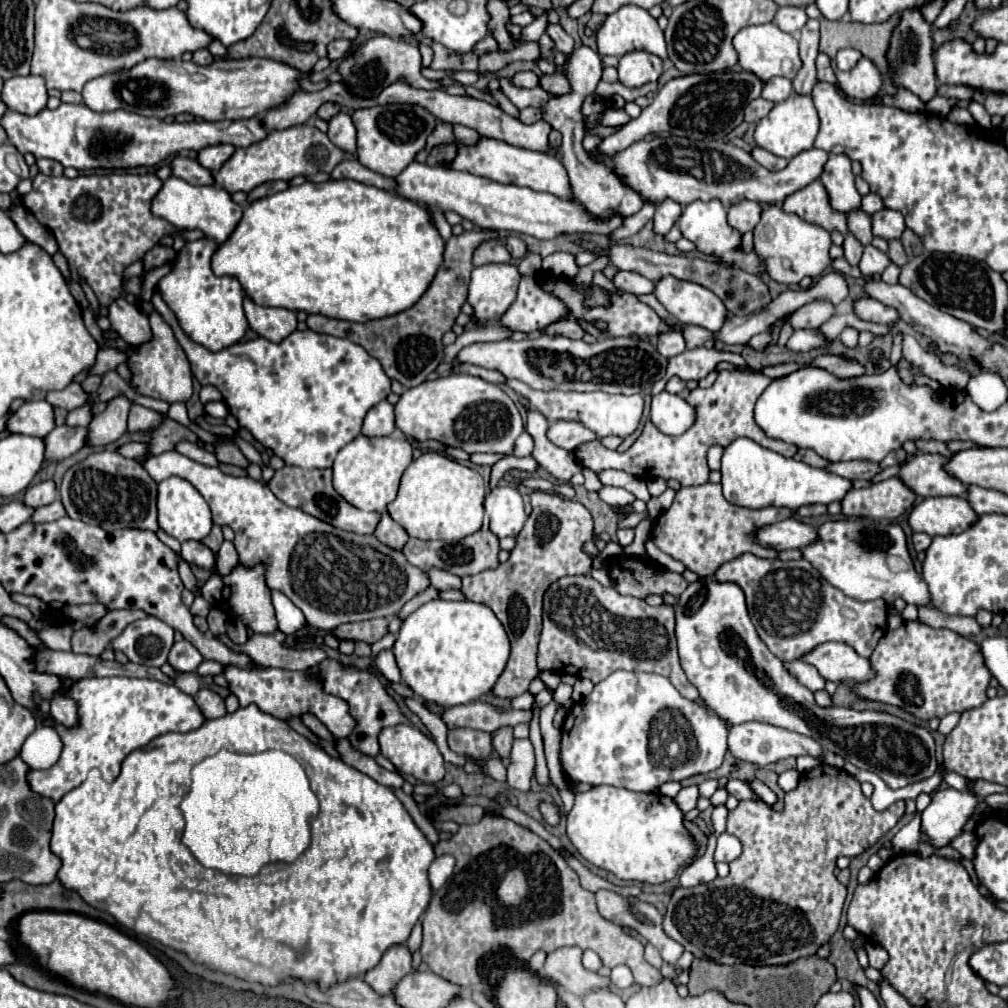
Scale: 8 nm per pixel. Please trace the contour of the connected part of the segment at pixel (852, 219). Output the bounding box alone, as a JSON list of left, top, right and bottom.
[848,210,872,246]

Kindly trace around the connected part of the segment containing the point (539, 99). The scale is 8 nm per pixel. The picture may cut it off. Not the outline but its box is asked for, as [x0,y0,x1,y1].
[499,78,549,110]

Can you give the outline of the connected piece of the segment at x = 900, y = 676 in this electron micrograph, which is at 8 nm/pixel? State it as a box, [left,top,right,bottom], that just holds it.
[850,620,992,720]

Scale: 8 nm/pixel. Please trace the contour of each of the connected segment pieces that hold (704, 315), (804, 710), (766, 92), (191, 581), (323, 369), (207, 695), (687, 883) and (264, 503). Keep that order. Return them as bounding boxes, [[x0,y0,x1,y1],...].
[[654,276,728,332],[676,578,938,788],[762,78,792,102],[178,556,198,592],[152,292,390,468],[194,688,226,718],[680,846,716,888],[144,452,430,630]]

